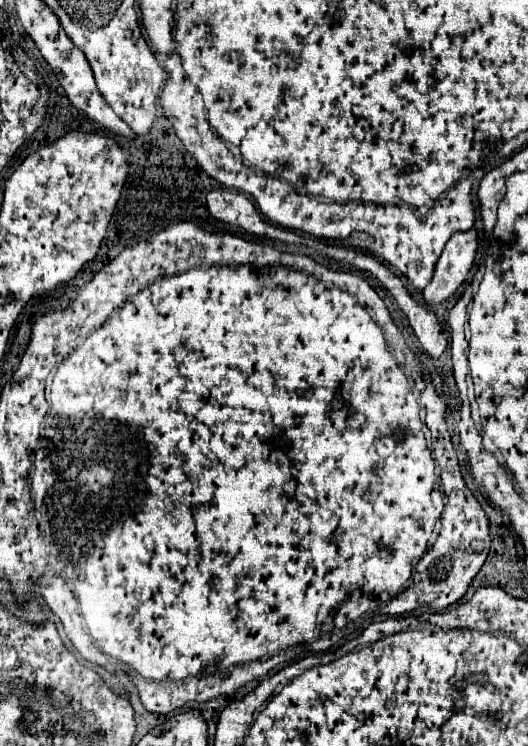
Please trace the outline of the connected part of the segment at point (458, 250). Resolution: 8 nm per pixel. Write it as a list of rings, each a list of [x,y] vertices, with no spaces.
[[[475,228],[467,232],[455,232],[455,236],[451,236],[451,240],[443,248],[431,284],[427,284],[427,288],[423,290],[425,304],[435,306],[453,296],[459,290],[459,286],[467,280],[467,274],[475,264],[475,256],[477,256]]]

